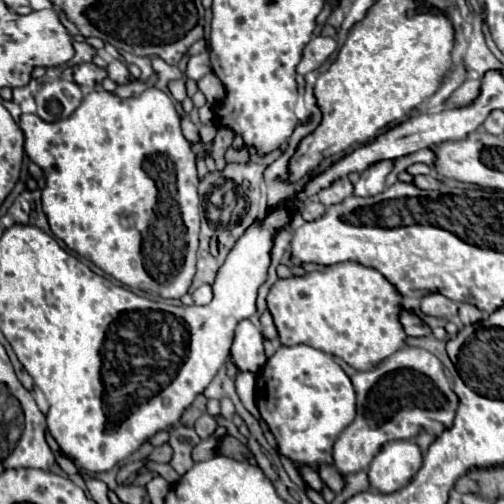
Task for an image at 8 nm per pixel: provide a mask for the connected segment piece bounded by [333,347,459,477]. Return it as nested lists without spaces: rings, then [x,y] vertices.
[[[403,347],[375,369],[355,373],[351,383],[357,395],[357,415],[333,445],[333,467],[343,477],[367,471],[371,459],[387,441],[411,439],[421,431],[441,435],[453,425],[459,399],[443,373],[441,361],[427,349]]]

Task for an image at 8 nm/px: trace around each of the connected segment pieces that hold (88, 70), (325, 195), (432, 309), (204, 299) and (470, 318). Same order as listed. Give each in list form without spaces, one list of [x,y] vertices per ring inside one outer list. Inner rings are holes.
[[[83,63],[83,65],[79,65],[75,69],[75,75],[73,75],[73,79],[75,79],[77,85],[87,85],[91,89],[97,83],[101,83],[105,77],[107,77],[107,71],[103,67],[97,67],[95,63]]]
[[[343,177],[343,179],[335,181],[331,187],[319,191],[319,199],[321,199],[321,203],[325,207],[331,207],[335,203],[341,203],[349,195],[353,195],[353,185],[351,185],[351,181],[347,177]]]
[[[433,293],[433,295],[427,295],[427,297],[421,299],[419,311],[421,311],[423,315],[449,319],[449,317],[455,317],[455,315],[457,315],[457,305],[455,305],[453,301],[449,301],[447,297],[443,297],[443,295],[439,295],[439,293]]]
[[[201,285],[199,289],[193,291],[193,301],[195,305],[207,305],[211,301],[211,285]]]
[[[459,303],[458,313],[465,325],[479,323],[483,318],[482,311],[468,303]]]

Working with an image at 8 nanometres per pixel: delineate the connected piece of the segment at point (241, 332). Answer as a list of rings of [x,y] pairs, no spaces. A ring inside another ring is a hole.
[[[249,319],[241,321],[235,329],[231,357],[241,371],[251,373],[259,373],[267,361],[263,351],[263,335]]]

